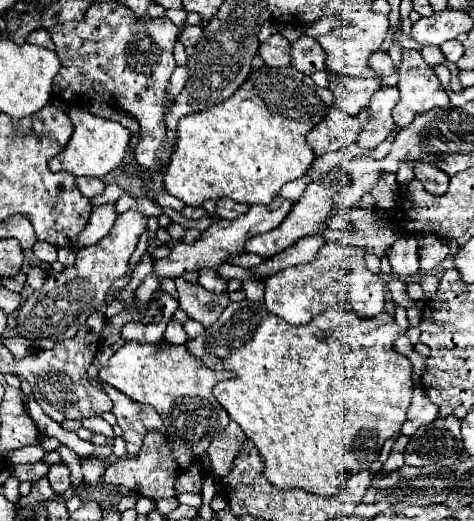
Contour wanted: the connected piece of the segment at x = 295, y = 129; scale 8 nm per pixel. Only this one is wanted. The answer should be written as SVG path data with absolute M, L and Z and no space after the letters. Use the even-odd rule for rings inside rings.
M294 67L254 69L250 79L246 79L230 99L224 99L206 111L190 113L178 121L178 143L170 157L170 165L164 171L166 191L192 207L220 197L230 197L232 201L246 205L270 205L282 185L302 177L312 165L314 151L310 151L310 145L306 143L306 133L324 119L332 103L334 99L328 89L314 85L308 75L302 75Z

